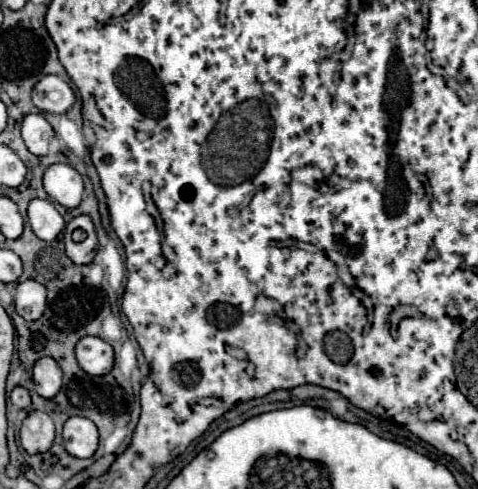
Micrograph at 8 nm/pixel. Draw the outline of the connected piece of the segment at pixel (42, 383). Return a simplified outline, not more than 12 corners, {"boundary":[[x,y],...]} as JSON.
{"boundary":[[51,357],[39,359],[33,383],[43,399],[61,389],[61,369]]}

